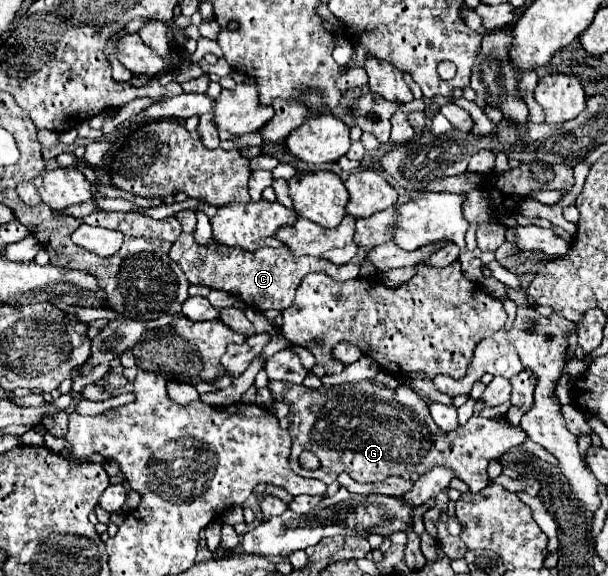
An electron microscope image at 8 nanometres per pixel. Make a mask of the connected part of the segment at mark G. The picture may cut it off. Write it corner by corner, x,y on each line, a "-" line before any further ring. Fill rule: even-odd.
270,381
268,387
276,401
284,401
290,407
288,433
292,437
292,455
298,459
304,451
312,451
322,463
314,471
304,469
300,461
290,467
302,477
314,477
328,485
336,481
342,471
358,483
376,483
392,475
424,475
432,467
444,465
454,469
456,477
462,479
470,491
478,493
488,483
488,463
528,439
520,425
506,425
502,419
480,415
474,415
466,425
444,433
434,425
426,401
406,385
388,389
372,385
370,381
358,381
308,389
286,381

